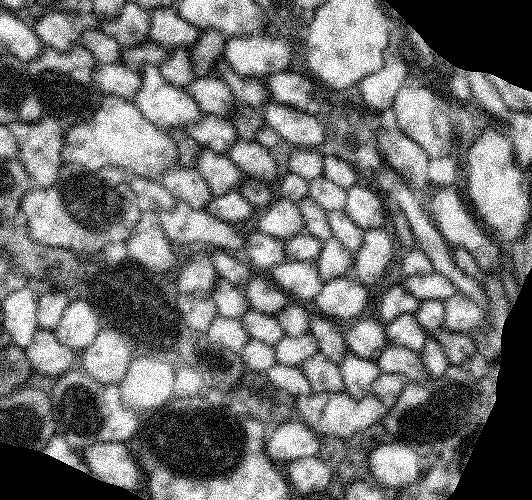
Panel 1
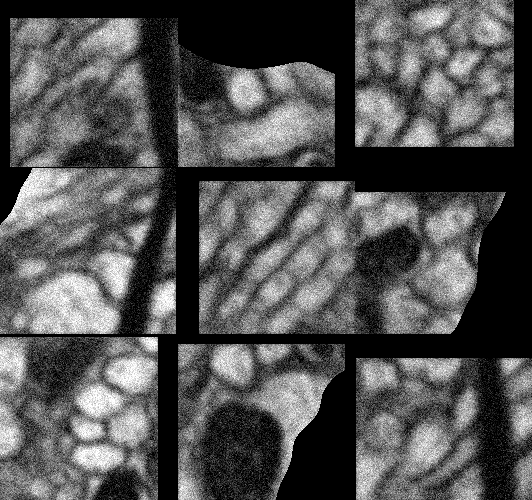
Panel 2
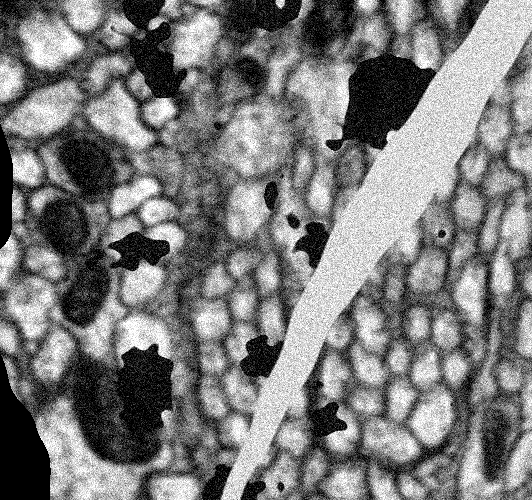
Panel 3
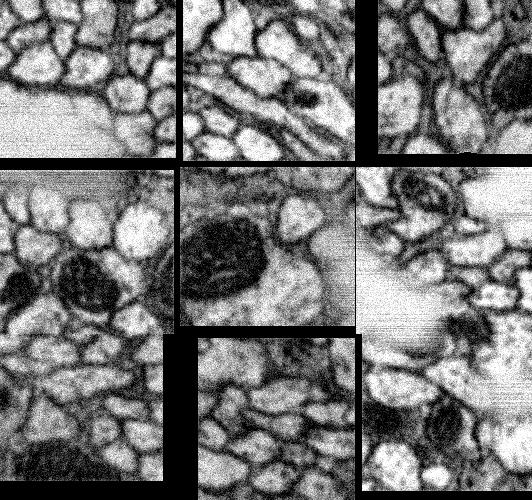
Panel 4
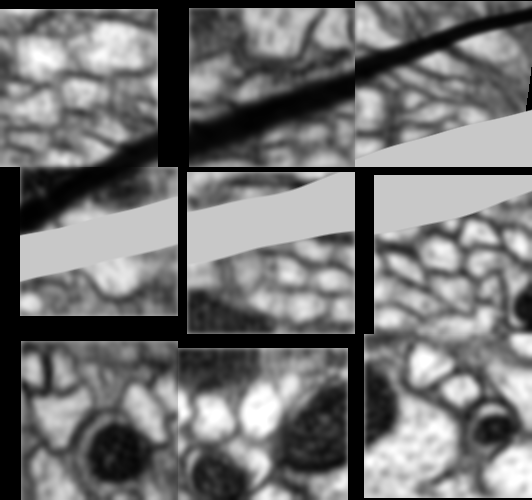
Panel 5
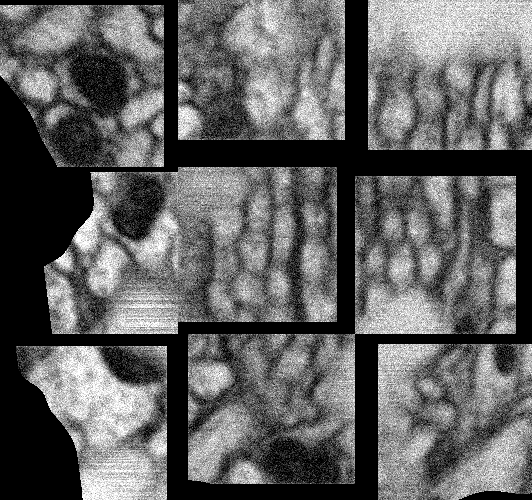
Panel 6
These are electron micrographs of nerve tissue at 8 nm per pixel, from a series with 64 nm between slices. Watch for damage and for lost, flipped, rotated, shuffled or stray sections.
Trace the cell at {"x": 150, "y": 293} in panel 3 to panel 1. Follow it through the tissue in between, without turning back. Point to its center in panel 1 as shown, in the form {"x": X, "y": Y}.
{"x": 106, "y": 360}

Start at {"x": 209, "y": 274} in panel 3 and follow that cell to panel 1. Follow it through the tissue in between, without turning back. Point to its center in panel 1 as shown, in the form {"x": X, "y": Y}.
{"x": 199, "y": 310}

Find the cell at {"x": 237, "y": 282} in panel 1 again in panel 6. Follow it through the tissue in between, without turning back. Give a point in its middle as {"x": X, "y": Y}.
{"x": 281, "y": 181}

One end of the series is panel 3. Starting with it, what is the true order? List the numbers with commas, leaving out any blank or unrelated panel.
3, 6, 2, 4, 5, 1

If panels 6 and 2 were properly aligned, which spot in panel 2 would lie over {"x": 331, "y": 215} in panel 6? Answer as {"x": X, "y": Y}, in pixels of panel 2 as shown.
{"x": 212, "y": 255}

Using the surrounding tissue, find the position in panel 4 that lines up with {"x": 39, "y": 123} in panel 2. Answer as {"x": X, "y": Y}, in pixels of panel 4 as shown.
{"x": 424, "y": 274}

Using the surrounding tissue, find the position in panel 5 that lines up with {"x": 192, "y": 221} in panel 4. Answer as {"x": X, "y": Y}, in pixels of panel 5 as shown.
{"x": 307, "y": 392}

